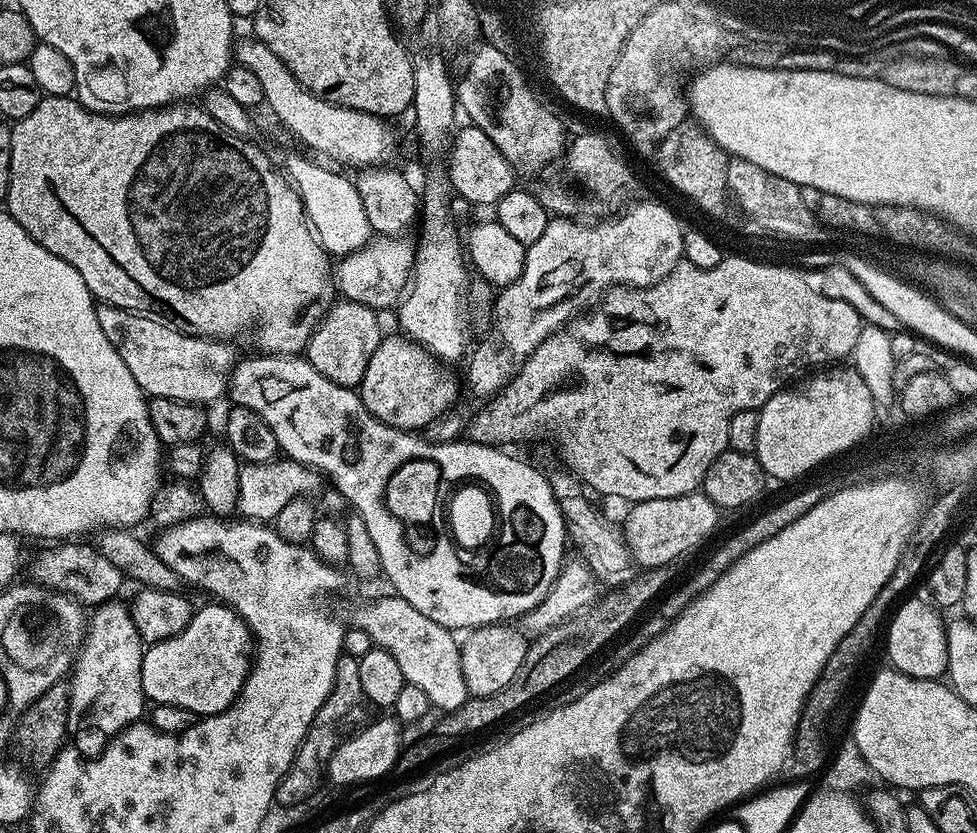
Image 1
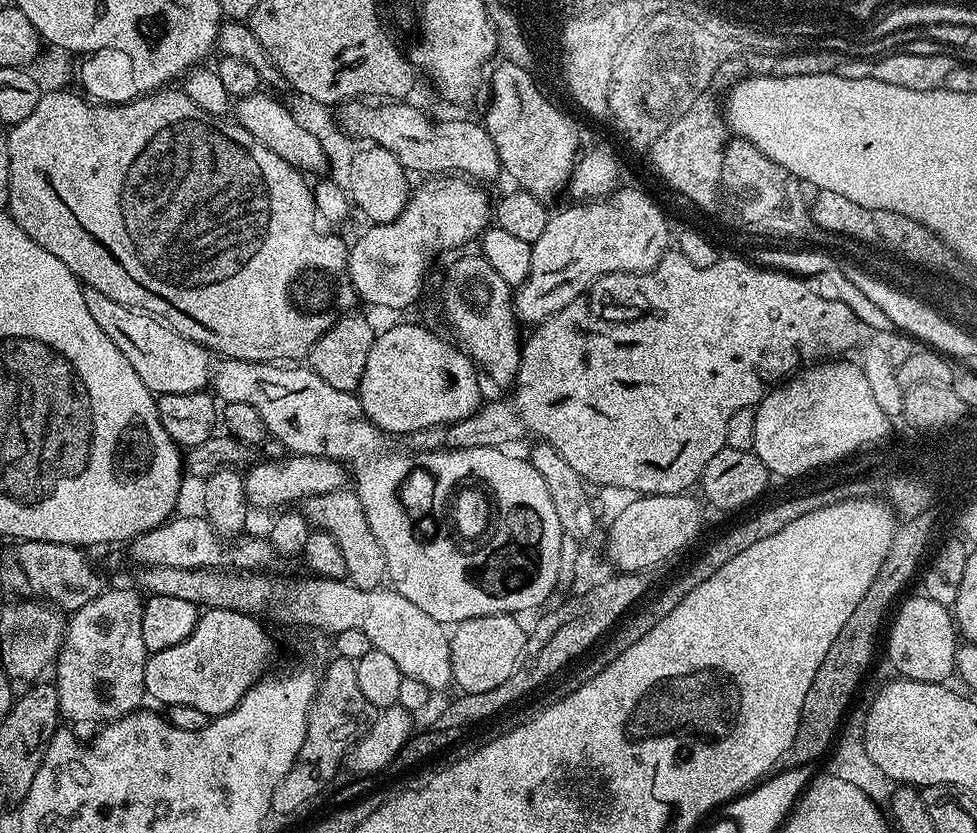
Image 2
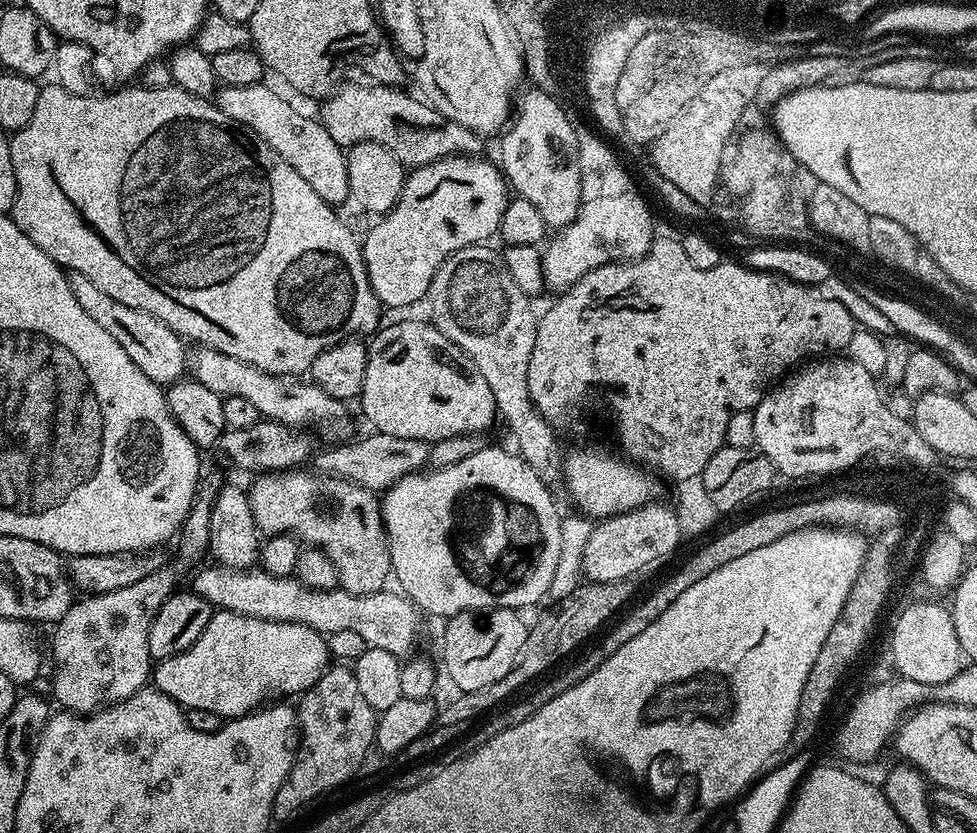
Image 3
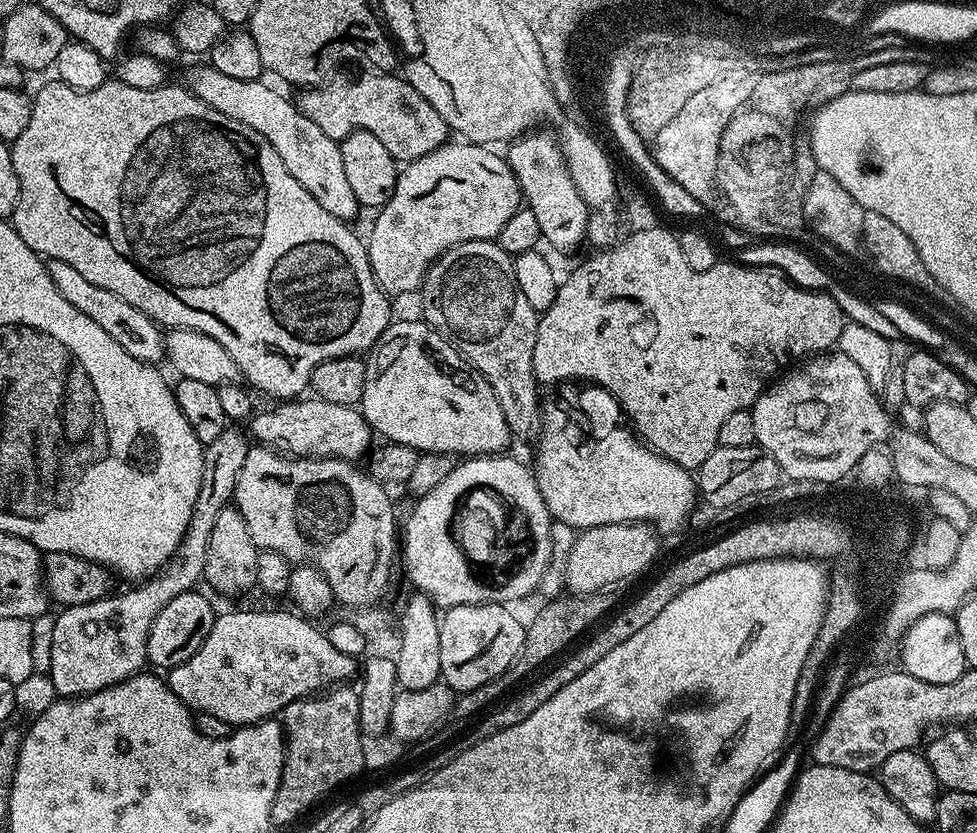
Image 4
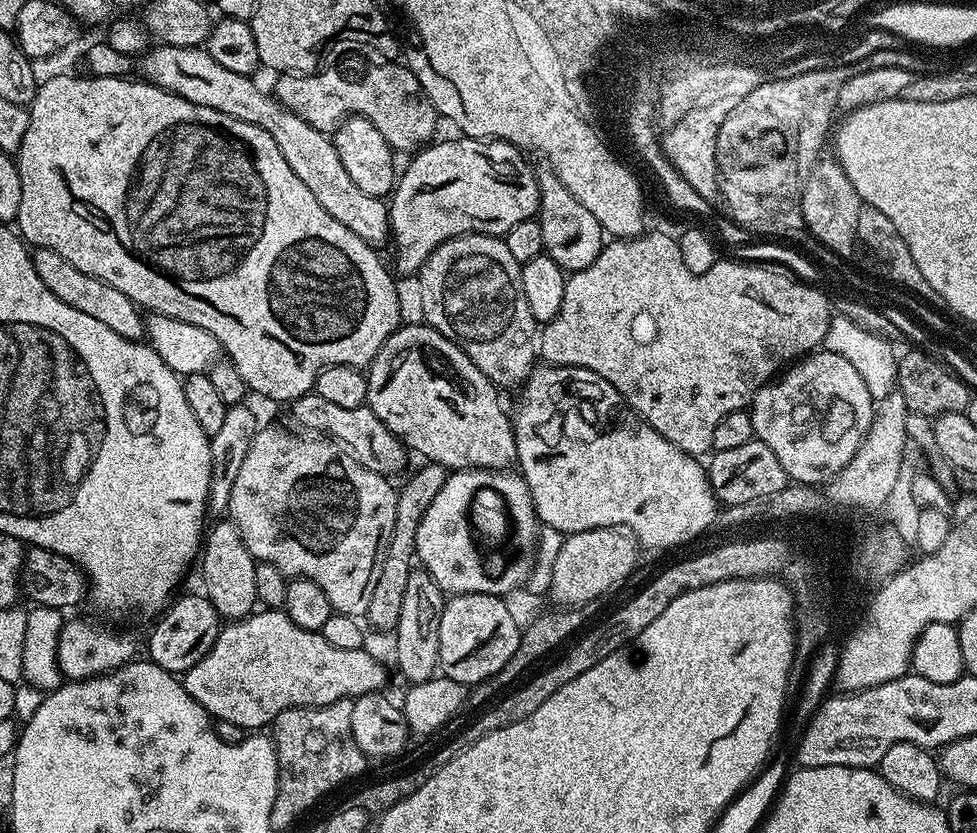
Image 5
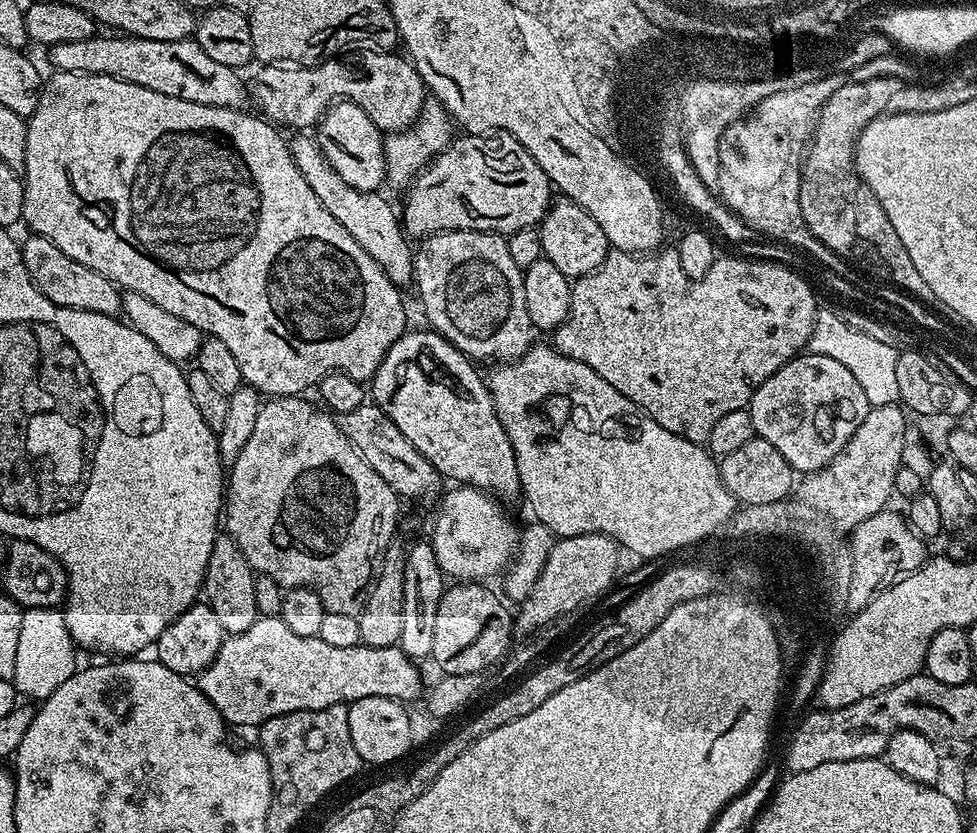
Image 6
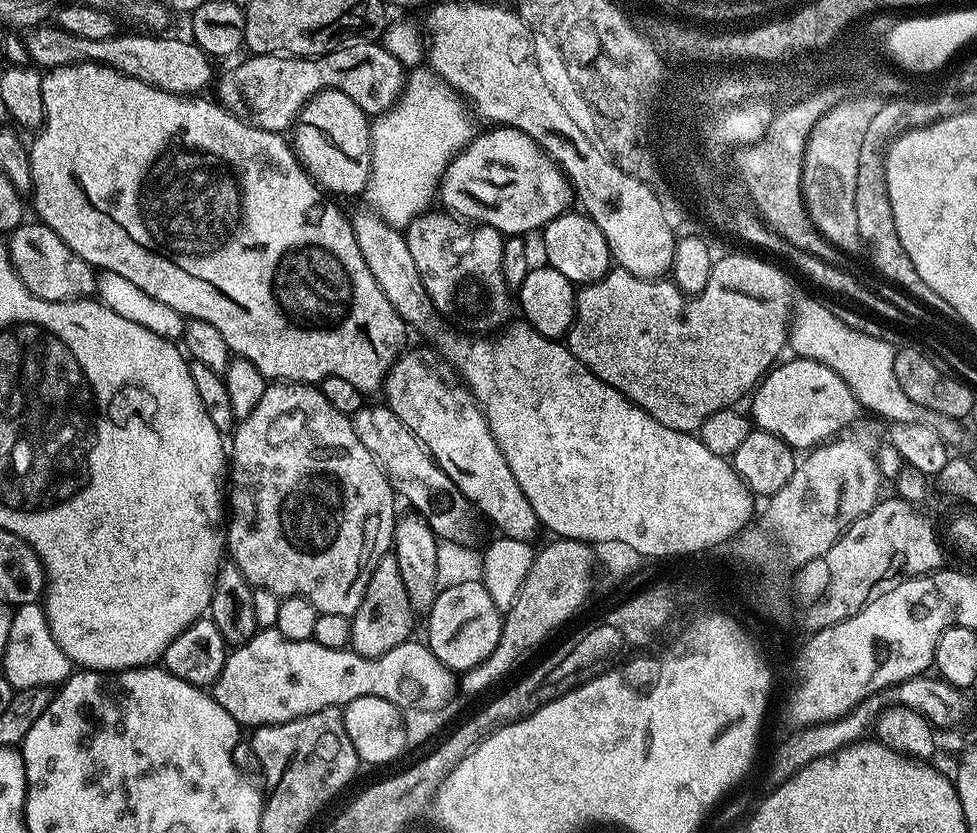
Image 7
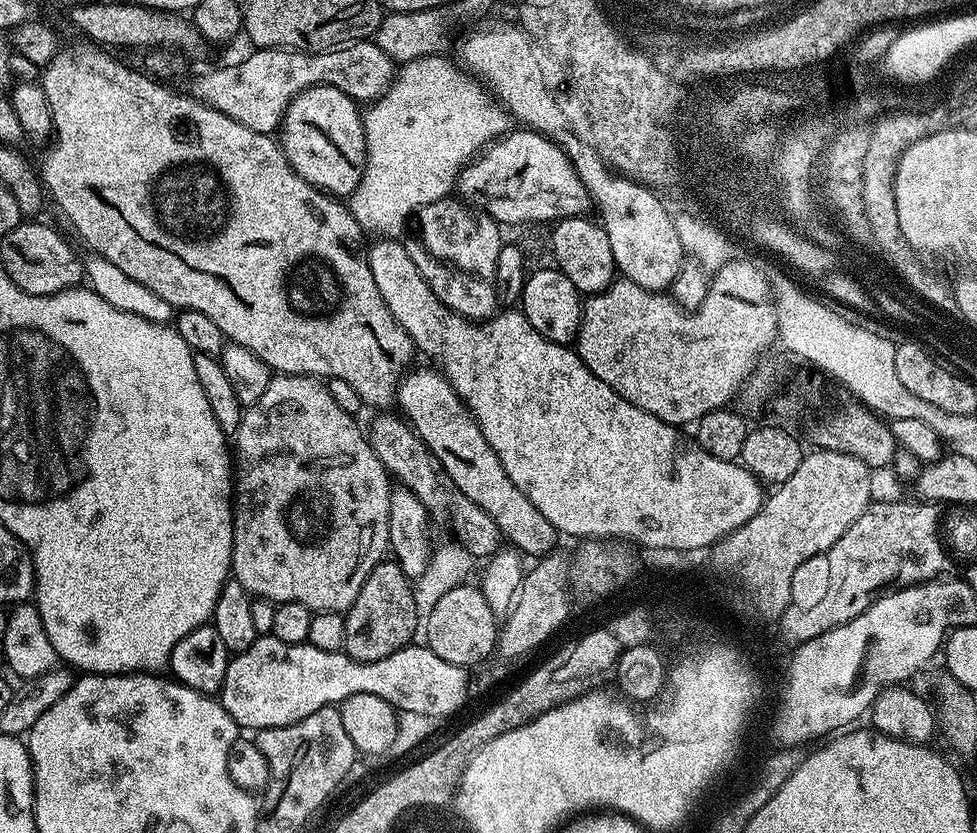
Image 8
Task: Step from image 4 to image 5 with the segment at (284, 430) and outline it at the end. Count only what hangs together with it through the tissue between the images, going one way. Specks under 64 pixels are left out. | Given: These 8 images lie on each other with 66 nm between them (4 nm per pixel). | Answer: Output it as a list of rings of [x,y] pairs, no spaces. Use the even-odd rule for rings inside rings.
[[[311,392],[293,401],[289,408],[293,420],[302,427],[299,429],[329,436],[348,449],[360,465],[374,470],[375,473],[394,476],[406,462],[408,452],[403,441],[399,440],[366,404],[362,407],[339,406]]]

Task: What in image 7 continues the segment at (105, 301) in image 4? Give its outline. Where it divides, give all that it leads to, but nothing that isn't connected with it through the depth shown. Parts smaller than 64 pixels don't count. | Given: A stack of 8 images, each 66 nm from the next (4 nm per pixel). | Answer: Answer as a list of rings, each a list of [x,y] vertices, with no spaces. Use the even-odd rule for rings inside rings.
[[[25,222],[10,233],[7,241],[8,257],[12,260],[18,278],[34,294],[43,300],[79,300],[97,295],[97,269],[87,264],[81,256],[74,254],[45,224]]]

